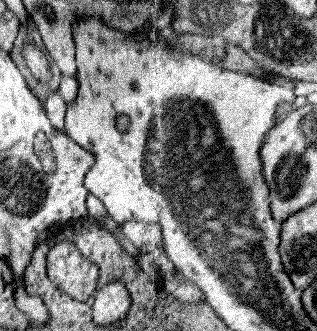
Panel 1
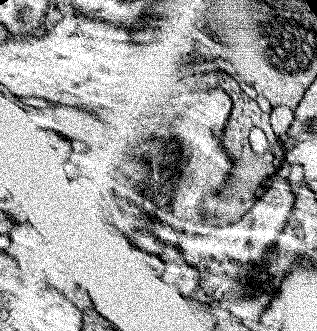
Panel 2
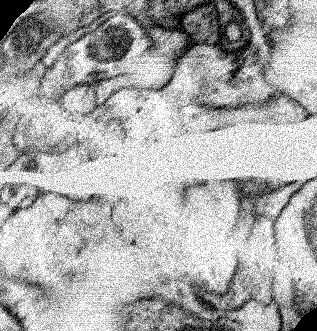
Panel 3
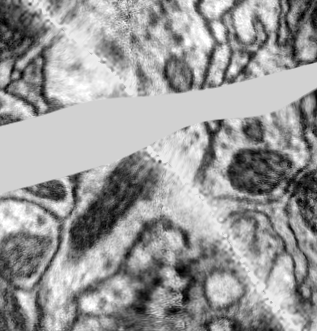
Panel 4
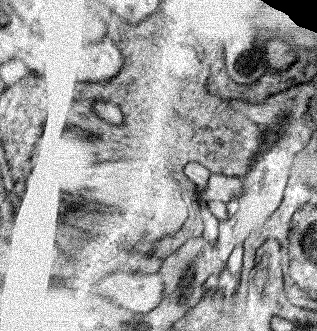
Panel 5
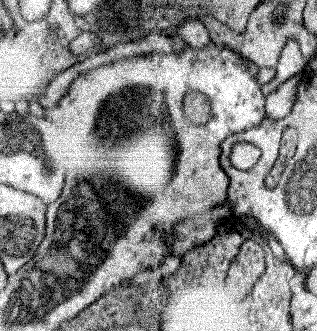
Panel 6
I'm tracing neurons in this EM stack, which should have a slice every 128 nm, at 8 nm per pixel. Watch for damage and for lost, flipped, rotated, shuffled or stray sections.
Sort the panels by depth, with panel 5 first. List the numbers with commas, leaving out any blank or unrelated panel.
5, 2, 3, 4, 1, 6

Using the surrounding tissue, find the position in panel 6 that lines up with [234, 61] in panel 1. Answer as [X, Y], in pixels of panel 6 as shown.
[82, 64]

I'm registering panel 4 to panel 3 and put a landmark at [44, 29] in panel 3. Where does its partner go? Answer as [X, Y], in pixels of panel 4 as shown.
[316, 141]

